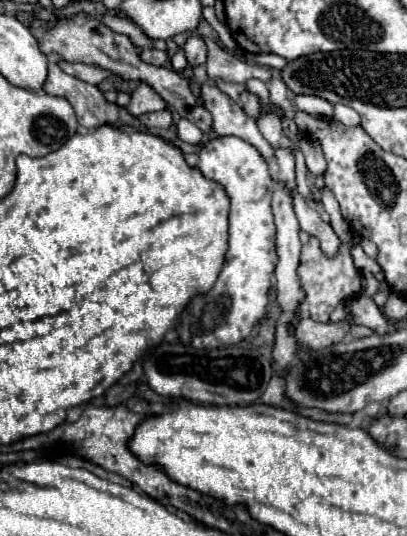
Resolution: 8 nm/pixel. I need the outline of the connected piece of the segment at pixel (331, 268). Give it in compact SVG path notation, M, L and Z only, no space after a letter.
M311 237L307 245L303 245L301 251L301 263L299 263L299 275L301 285L305 287L305 301L299 307L301 319L311 317L315 321L329 321L329 315L341 301L351 301L361 295L361 271L353 265L353 259L349 255L349 245L341 245L337 255L327 257L321 251L321 243L317 237Z

